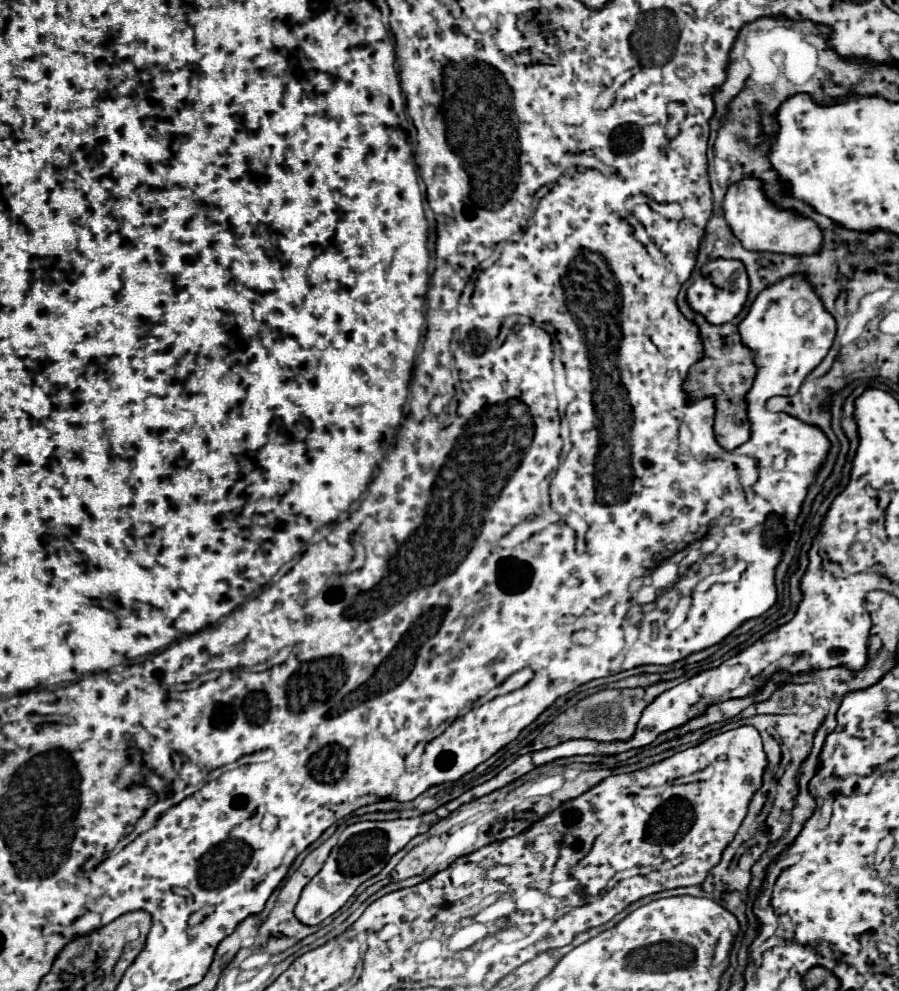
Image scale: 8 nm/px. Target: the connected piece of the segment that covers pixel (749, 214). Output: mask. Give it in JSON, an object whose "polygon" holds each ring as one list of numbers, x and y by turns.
{"polygon":[[744,180,730,186,724,198,724,218,746,250,768,250,786,256,814,256,822,252,822,232,812,220,802,220,790,210,778,210,760,192,760,182]]}

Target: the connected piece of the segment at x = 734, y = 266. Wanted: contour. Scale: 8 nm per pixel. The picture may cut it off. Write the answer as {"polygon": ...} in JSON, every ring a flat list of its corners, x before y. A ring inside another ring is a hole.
{"polygon":[[724,258,712,260,708,266,708,272,700,274,686,292,686,300,692,308,692,312,702,314,706,318,706,322,714,324,714,326,726,324,734,316,738,316,738,312,742,310,742,306,746,302,746,296,748,296,748,276,746,276,744,264,736,262,736,260,724,260]]}

